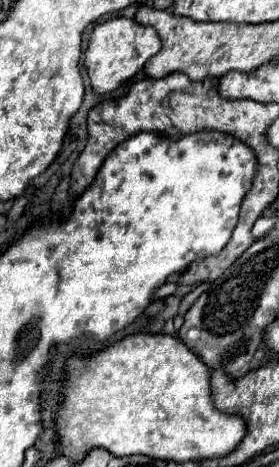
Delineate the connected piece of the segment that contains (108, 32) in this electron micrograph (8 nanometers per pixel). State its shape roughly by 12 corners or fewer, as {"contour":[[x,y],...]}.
{"contour":[[136,19],[98,23],[86,49],[94,93],[142,71],[160,37]]}

